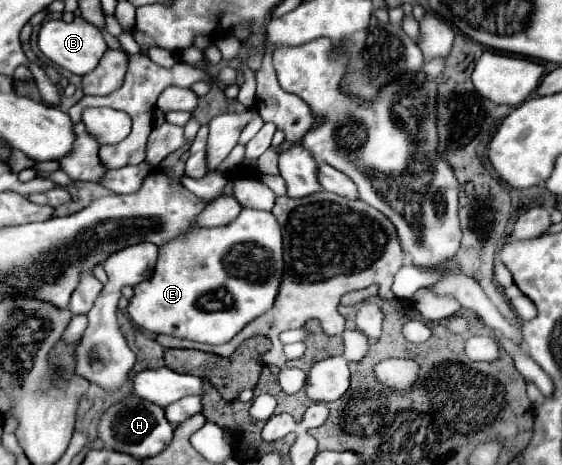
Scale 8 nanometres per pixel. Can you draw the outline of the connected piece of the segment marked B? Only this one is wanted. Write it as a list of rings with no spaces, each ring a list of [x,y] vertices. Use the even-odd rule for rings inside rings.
[[[77,16],[73,22],[63,22],[63,20],[45,22],[41,26],[41,32],[39,32],[39,50],[49,60],[59,64],[61,68],[65,68],[73,74],[85,76],[85,74],[93,72],[93,68],[97,68],[97,64],[101,60],[101,54],[105,54],[109,48],[105,44],[103,32],[97,26],[93,26],[91,22],[87,22],[85,18]]]

